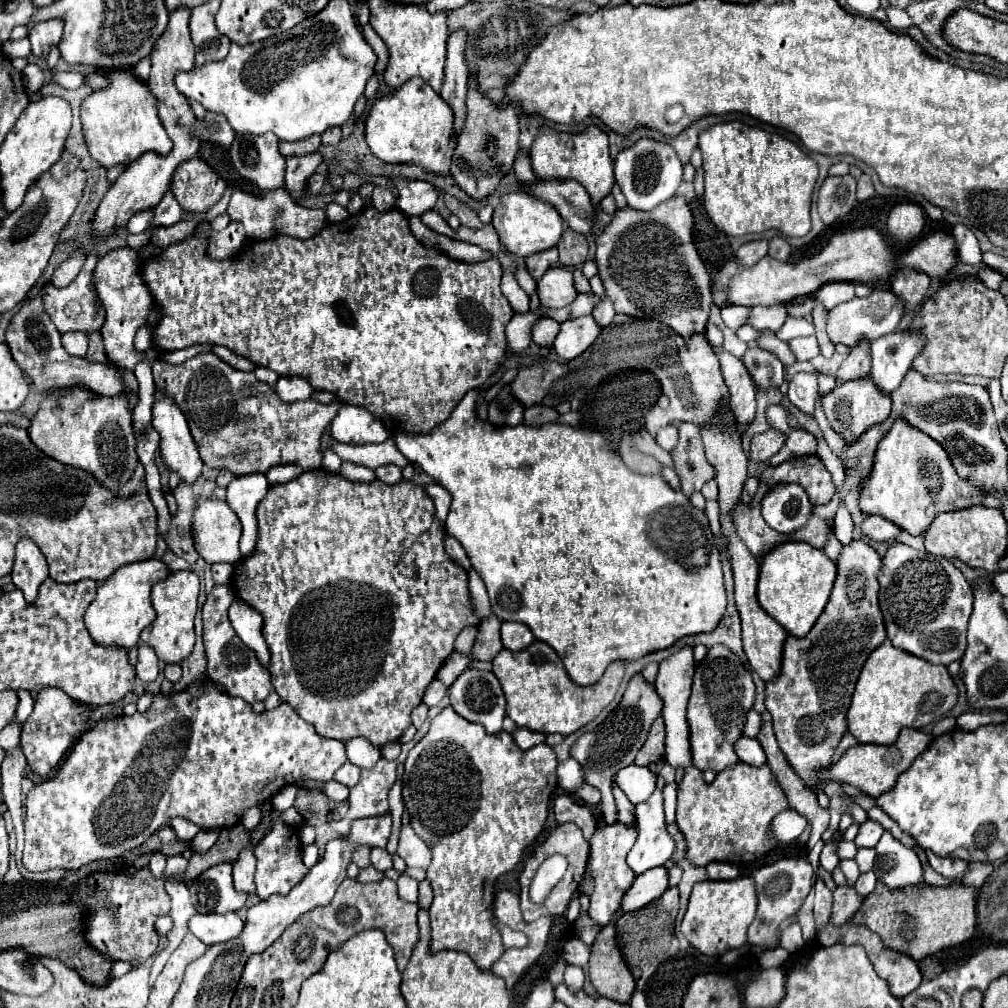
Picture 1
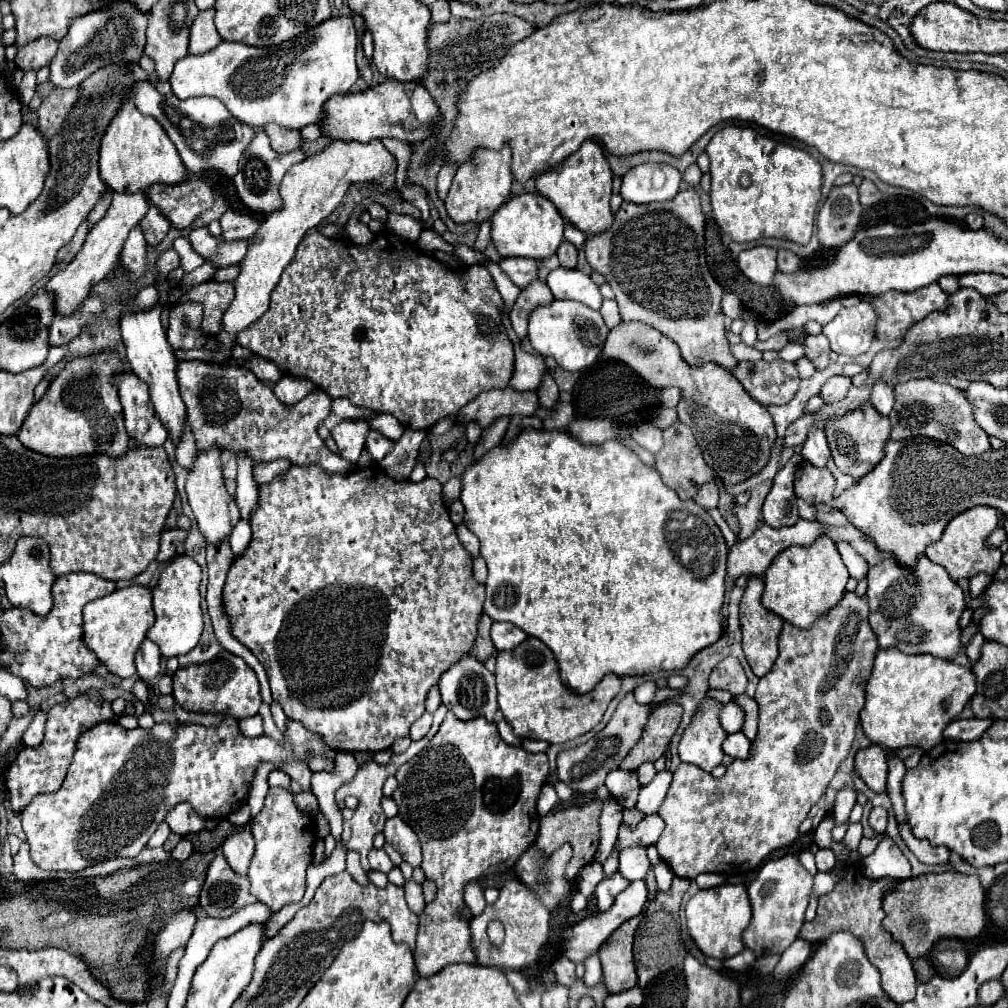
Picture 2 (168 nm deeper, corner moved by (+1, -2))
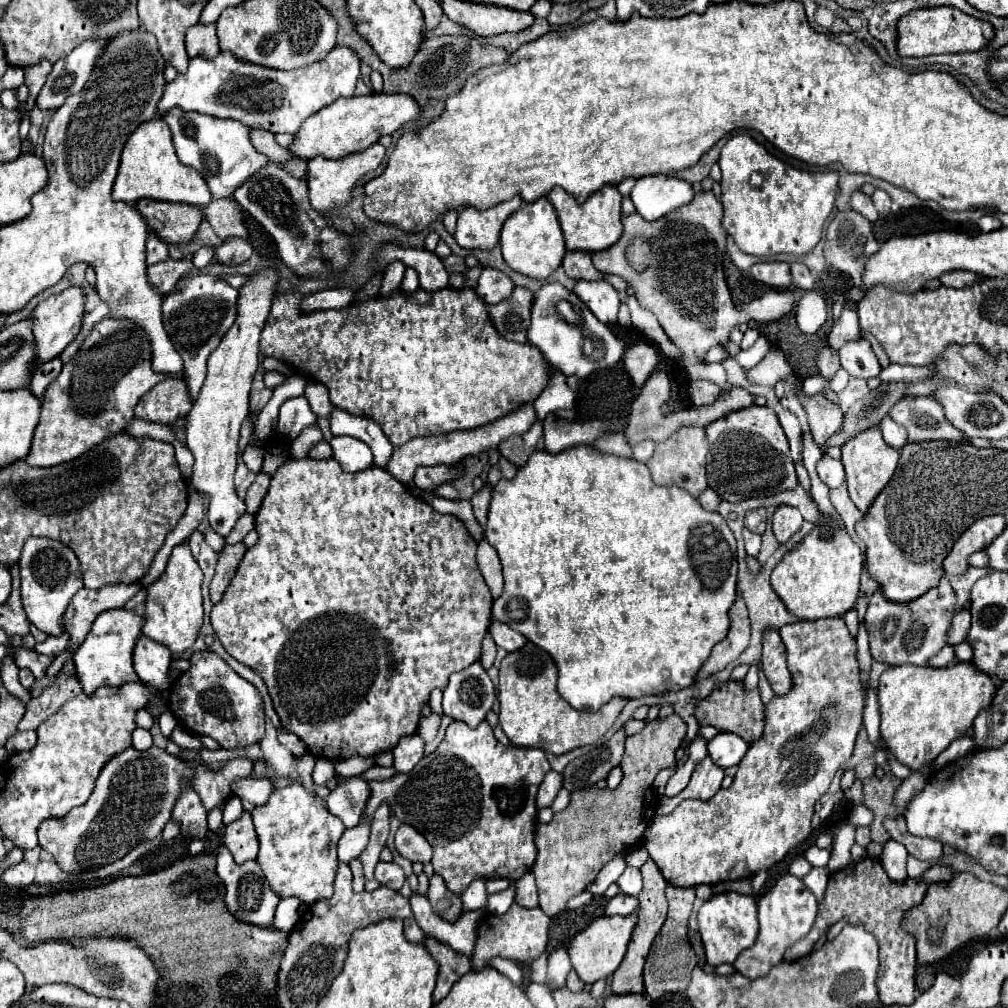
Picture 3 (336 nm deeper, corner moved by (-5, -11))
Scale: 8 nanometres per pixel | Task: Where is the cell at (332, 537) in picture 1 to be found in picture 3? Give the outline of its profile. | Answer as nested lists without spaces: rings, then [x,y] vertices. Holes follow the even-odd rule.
[[[291,457],[271,477],[271,487],[255,513],[255,531],[259,533],[259,541],[247,549],[223,599],[213,605],[211,625],[225,651],[239,663],[251,667],[265,681],[281,725],[303,739],[313,757],[343,761],[355,755],[377,757],[383,751],[391,751],[401,737],[417,731],[421,711],[429,703],[429,693],[433,689],[445,689],[451,673],[479,661],[481,641],[491,623],[493,597],[485,581],[481,581],[475,561],[477,543],[469,537],[459,519],[435,511],[427,501],[413,495],[407,485],[389,475],[387,469],[369,467],[359,473],[347,473],[335,459],[317,461],[311,457]]]

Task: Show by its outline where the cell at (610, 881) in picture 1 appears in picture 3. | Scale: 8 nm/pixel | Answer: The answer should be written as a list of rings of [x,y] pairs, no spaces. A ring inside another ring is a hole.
[[[619,893],[619,895],[615,895],[615,897],[607,903],[605,915],[629,915],[629,913],[633,913],[637,907],[639,907],[637,897]]]

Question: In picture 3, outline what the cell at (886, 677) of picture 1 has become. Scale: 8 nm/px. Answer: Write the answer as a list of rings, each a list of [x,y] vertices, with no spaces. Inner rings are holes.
[[[971,663],[953,667],[911,667],[899,665],[883,671],[877,687],[880,733],[895,759],[913,771],[937,759],[937,755],[955,739],[963,737],[973,725],[977,713],[989,707],[995,685],[973,669]]]

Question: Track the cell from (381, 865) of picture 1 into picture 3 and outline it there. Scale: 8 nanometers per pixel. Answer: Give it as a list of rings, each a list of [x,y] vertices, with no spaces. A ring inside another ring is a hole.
[[[379,861],[377,867],[375,867],[375,879],[381,885],[399,891],[403,887],[403,883],[405,883],[405,873],[403,873],[403,869],[397,863],[383,863],[383,861]]]

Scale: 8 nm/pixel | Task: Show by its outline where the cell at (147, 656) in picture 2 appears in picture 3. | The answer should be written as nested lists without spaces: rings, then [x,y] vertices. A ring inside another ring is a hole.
[[[145,635],[139,637],[135,651],[133,651],[133,667],[143,683],[151,683],[155,687],[167,687],[171,653],[161,643],[147,639]]]

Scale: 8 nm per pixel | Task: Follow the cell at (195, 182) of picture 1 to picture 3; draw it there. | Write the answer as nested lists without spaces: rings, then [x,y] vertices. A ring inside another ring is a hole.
[[[141,199],[137,201],[137,209],[145,217],[149,229],[159,239],[173,245],[189,243],[203,221],[203,211],[185,203]]]

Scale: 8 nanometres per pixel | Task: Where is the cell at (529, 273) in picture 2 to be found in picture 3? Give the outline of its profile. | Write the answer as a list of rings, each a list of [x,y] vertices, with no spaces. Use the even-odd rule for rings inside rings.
[[[483,267],[483,273],[475,285],[475,291],[489,303],[501,303],[503,299],[509,299],[515,289],[515,283],[499,269],[493,267]]]

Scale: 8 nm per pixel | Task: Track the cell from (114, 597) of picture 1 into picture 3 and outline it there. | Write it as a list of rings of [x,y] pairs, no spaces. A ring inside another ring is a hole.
[[[109,609],[97,615],[87,639],[83,641],[83,645],[77,649],[73,661],[77,667],[77,679],[83,687],[83,691],[89,695],[95,689],[109,685],[109,687],[119,687],[131,681],[139,681],[139,677],[135,675],[133,669],[133,649],[135,643],[141,635],[145,619],[141,615],[137,615],[131,609]]]

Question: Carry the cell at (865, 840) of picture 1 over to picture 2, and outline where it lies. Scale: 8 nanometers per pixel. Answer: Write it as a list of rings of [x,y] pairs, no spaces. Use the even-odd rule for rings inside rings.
[[[875,806],[875,808],[871,810],[869,824],[871,824],[871,828],[873,828],[875,832],[883,834],[885,828],[887,828],[887,820],[889,820],[889,812],[887,812],[887,808],[883,808],[883,806]]]

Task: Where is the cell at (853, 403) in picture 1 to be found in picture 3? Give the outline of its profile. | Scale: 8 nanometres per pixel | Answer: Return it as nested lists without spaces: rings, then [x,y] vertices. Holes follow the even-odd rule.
[[[871,427],[867,431],[857,433],[853,439],[849,439],[843,447],[841,447],[841,461],[847,473],[847,487],[849,487],[849,495],[853,499],[853,503],[857,505],[857,509],[861,513],[867,511],[867,507],[871,505],[871,501],[875,499],[875,495],[885,487],[885,483],[891,479],[895,467],[897,467],[897,459],[899,459],[899,451],[895,451],[891,445],[887,445],[881,437],[879,427]]]

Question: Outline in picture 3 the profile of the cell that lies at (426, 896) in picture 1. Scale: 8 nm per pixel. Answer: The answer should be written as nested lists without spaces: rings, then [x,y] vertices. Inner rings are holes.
[[[433,875],[429,879],[429,893],[427,899],[433,907],[433,911],[443,917],[445,921],[457,921],[463,915],[461,901],[447,889],[445,881],[439,875]]]

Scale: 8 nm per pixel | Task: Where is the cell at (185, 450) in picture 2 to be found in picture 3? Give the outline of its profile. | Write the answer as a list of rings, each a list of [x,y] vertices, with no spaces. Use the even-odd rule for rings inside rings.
[[[213,275],[187,277],[187,279],[179,281],[179,287],[181,287],[179,293],[171,293],[165,297],[163,323],[167,327],[167,333],[171,335],[171,341],[177,349],[177,353],[181,355],[181,359],[185,363],[183,381],[187,385],[191,403],[195,403],[195,399],[203,387],[207,357],[219,345],[223,331],[227,331],[227,327],[231,327],[231,323],[235,321],[235,303],[237,303],[239,291],[233,289],[227,281],[217,279]]]

